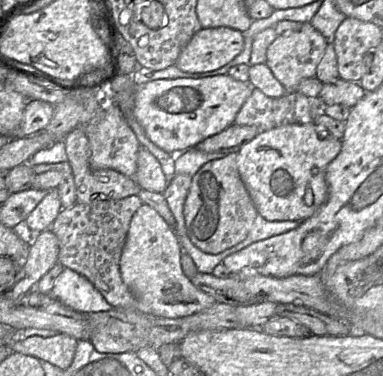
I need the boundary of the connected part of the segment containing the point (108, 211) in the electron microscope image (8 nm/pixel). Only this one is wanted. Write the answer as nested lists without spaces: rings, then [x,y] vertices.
[[[129,196],[116,200],[99,200],[88,204],[75,203],[70,208],[62,208],[50,227],[50,230],[57,236],[59,241],[58,262],[64,268],[70,268],[87,278],[113,308],[137,309],[137,301],[134,295],[121,278],[119,262],[130,221],[142,204],[138,196]]]

